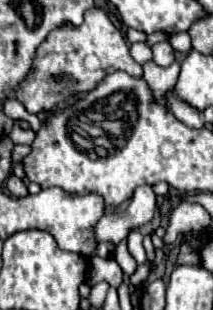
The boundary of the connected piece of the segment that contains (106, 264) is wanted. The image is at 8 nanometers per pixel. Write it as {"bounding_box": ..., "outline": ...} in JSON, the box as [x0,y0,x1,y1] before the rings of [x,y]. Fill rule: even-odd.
{"bounding_box":[89,258,123,288],"outline":[[[91,258],[91,270],[89,270],[89,284],[97,284],[101,280],[107,280],[113,288],[119,288],[123,284],[123,272],[115,258]]]}

